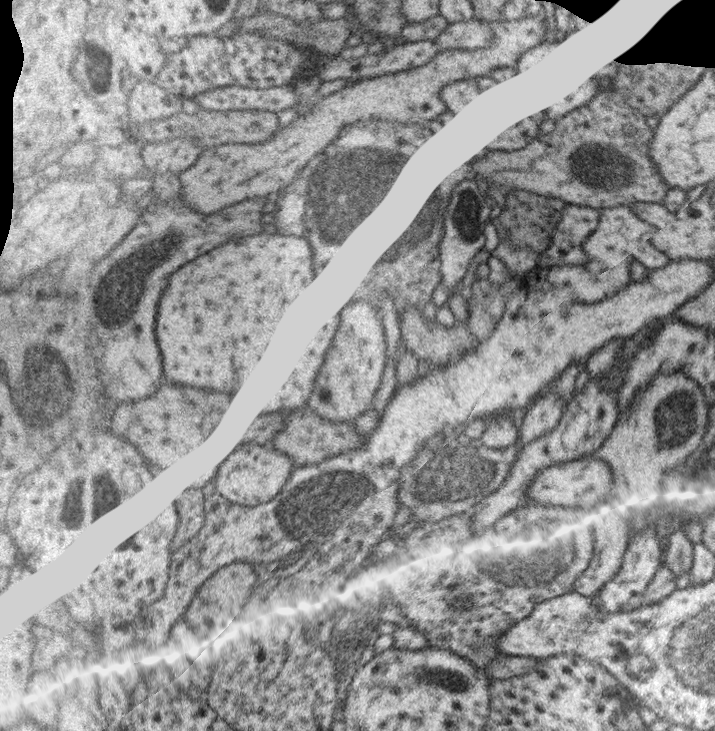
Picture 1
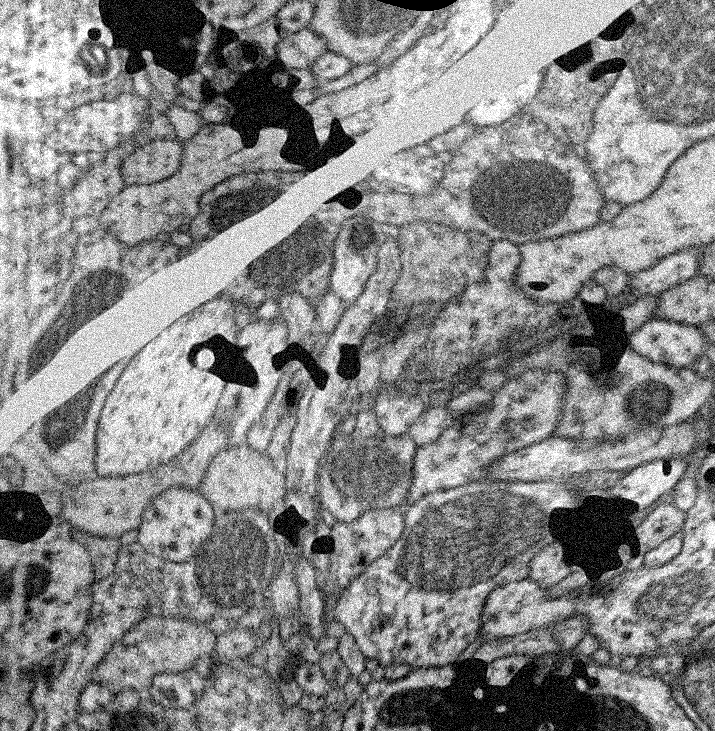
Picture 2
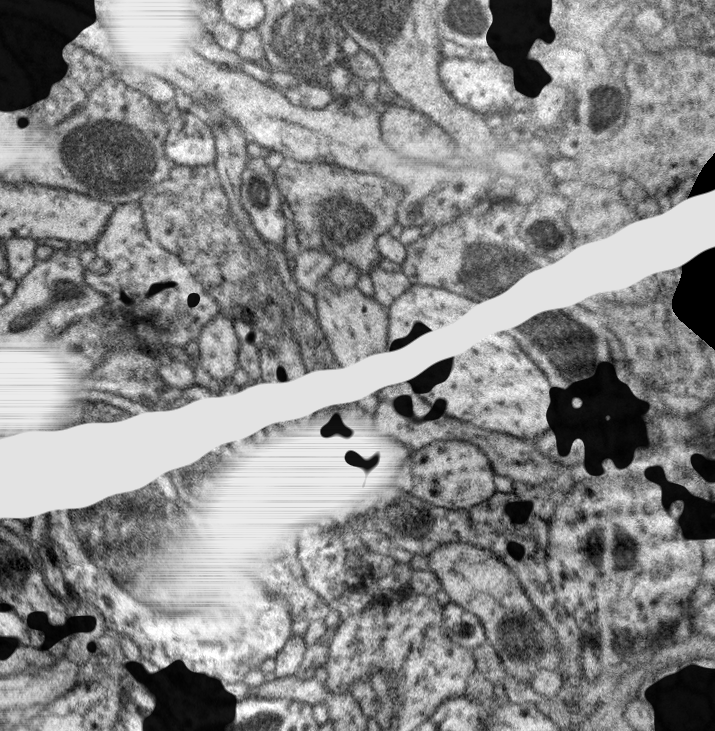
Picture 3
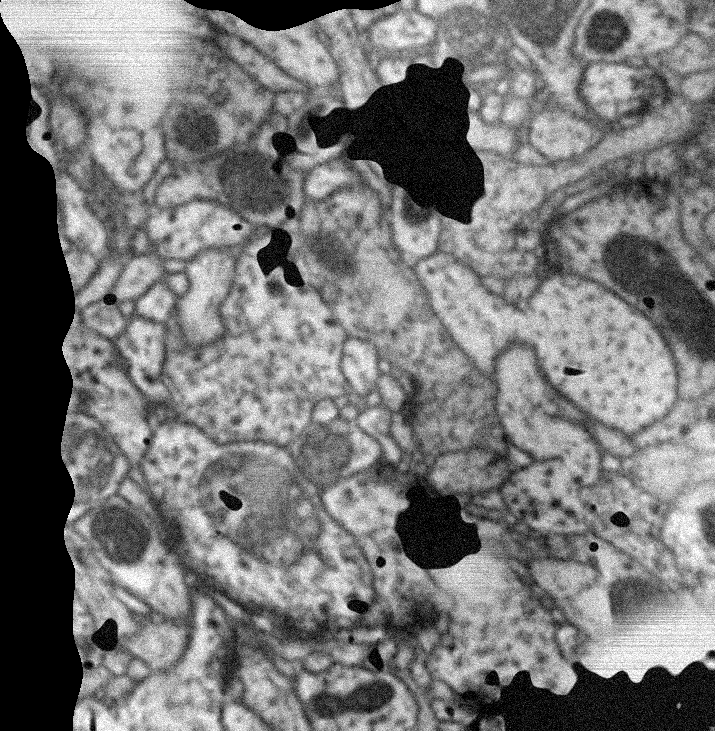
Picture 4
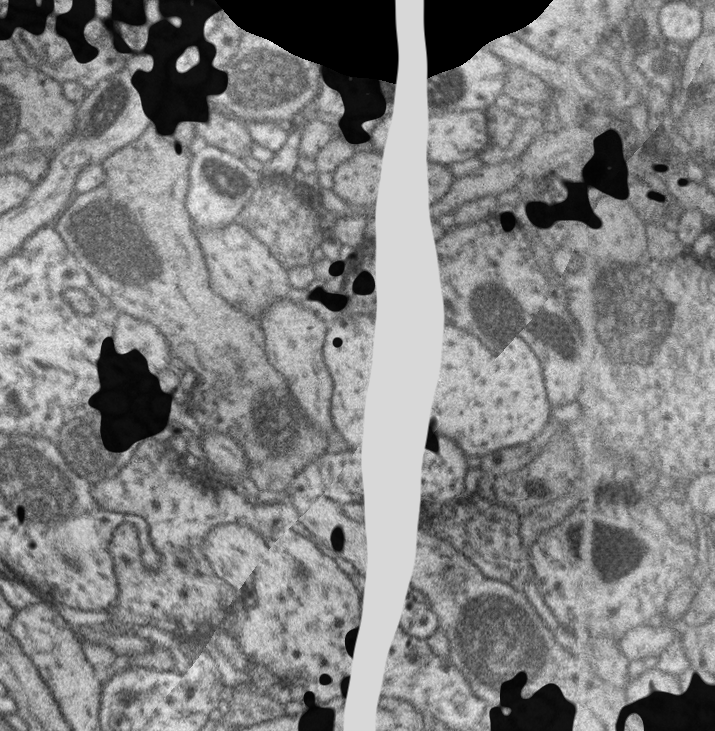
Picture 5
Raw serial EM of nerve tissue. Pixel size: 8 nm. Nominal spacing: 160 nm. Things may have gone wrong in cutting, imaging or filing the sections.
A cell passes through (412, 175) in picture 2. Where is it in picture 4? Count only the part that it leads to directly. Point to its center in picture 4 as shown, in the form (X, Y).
(324, 179)

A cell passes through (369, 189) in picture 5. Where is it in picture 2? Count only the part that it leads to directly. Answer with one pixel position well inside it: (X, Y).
(159, 158)

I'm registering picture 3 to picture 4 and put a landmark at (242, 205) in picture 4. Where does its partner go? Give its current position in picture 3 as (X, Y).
(97, 183)

